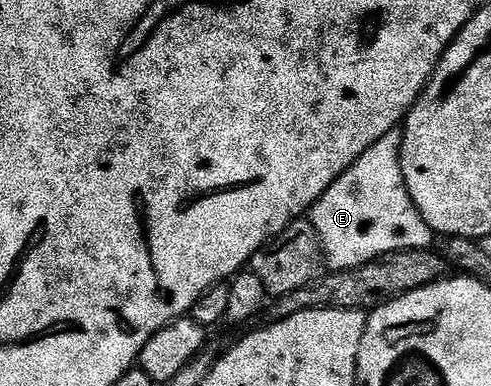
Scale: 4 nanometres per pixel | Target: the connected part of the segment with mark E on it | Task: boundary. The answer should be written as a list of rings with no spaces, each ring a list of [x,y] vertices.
[[[402,130],[388,132],[352,168],[345,170],[328,189],[318,197],[318,201],[308,211],[308,221],[314,225],[322,241],[322,253],[326,255],[326,265],[331,271],[354,270],[386,254],[401,250],[429,250],[435,244],[436,235],[430,225],[420,216],[408,188],[404,184],[402,171]]]

